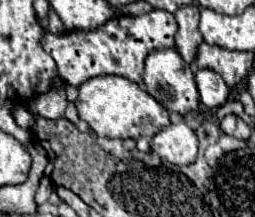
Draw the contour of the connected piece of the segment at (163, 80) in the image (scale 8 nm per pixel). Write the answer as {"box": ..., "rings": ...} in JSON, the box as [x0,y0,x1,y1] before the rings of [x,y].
{"box":[144,49,200,115],"rings":[[[164,49],[164,51],[152,51],[146,57],[146,69],[144,69],[144,83],[148,93],[160,103],[164,105],[168,111],[176,111],[180,115],[186,115],[190,111],[196,111],[200,105],[200,95],[198,95],[198,87],[194,81],[194,73],[192,67],[180,59],[176,49]]]}

